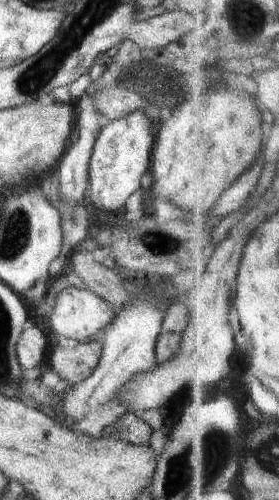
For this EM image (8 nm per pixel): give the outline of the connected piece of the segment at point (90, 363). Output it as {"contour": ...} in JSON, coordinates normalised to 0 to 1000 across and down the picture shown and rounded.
{"contour":[[[348,676],[265,690],[208,690],[179,708],[183,736],[251,772],[323,754],[362,720],[362,684]]]}

